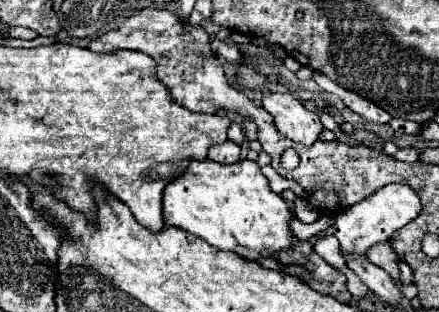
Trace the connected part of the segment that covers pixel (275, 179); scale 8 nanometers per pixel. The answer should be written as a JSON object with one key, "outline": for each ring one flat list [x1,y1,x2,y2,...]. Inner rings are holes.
{"outline":[[266,165,266,167,261,168,262,173,268,177,268,181,270,181,270,187,276,191,276,193,282,193,284,189,292,189,298,197,306,197,306,193,302,191,302,187,298,185,298,183,294,183,294,181,290,181,290,179,284,179,284,177,280,177,270,165]]}

